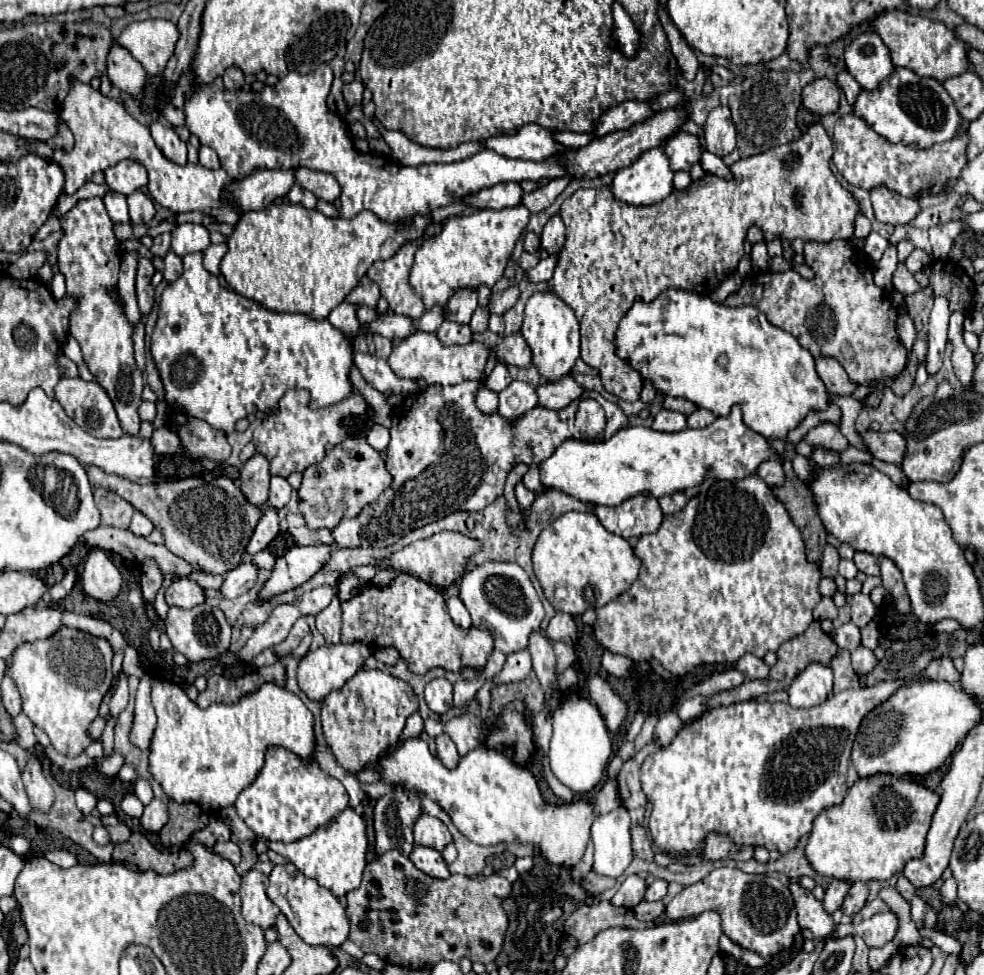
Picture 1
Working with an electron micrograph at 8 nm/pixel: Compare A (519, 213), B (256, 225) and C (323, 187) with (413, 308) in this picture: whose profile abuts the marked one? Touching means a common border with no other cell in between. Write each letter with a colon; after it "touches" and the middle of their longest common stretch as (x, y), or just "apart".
A: touches (412, 265)
B: touches (398, 249)
C: apart

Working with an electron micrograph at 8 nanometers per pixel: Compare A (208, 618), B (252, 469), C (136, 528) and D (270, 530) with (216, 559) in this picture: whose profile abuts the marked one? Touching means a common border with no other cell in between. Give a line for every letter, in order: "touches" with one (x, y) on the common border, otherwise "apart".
A: apart
B: touches (246, 497)
C: touches (146, 517)
D: touches (252, 533)

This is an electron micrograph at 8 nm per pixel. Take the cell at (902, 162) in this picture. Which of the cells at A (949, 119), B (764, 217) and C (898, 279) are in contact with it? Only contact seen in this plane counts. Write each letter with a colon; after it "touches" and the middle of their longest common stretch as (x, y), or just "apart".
A: touches (901, 142)
B: touches (832, 148)
C: apart

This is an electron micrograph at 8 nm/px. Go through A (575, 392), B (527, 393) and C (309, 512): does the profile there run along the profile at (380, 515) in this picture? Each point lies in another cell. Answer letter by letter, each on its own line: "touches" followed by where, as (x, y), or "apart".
A: touches (556, 409)
B: touches (518, 419)
C: touches (372, 501)

